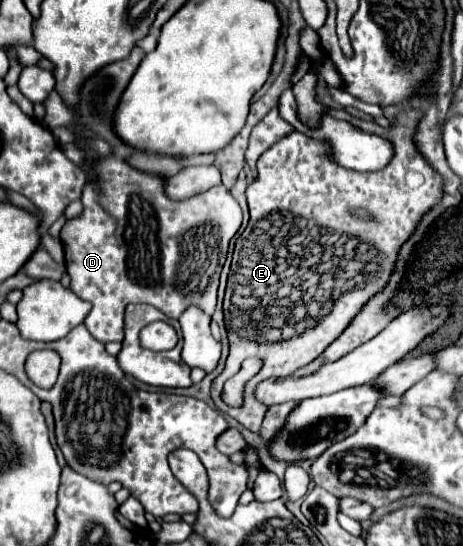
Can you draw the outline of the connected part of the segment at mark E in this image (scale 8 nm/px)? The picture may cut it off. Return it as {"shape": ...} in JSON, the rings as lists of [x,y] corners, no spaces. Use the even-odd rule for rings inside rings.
{"shape":[[[307,72],[293,86],[293,94],[299,104],[299,118],[305,124],[317,126],[321,112],[329,110],[333,118],[351,122],[363,132],[387,138],[393,144],[393,158],[383,170],[377,170],[377,172],[347,170],[332,160],[330,147],[326,142],[314,140],[297,131],[279,140],[273,148],[269,148],[259,158],[257,162],[259,176],[247,188],[247,204],[249,204],[251,220],[245,232],[235,242],[231,278],[227,280],[225,302],[223,302],[225,326],[227,326],[227,338],[229,338],[229,358],[227,358],[225,370],[213,380],[213,386],[211,386],[211,398],[215,406],[223,414],[233,416],[253,432],[259,430],[259,424],[267,410],[267,406],[257,402],[253,396],[255,384],[271,376],[291,376],[297,368],[315,360],[315,356],[319,356],[319,352],[323,352],[323,348],[327,348],[327,344],[331,344],[331,340],[335,340],[335,336],[343,332],[343,328],[347,326],[347,320],[351,320],[351,316],[359,310],[359,304],[363,304],[363,300],[367,300],[371,292],[377,292],[379,288],[383,288],[383,284],[387,284],[401,242],[407,240],[407,236],[413,232],[419,216],[423,216],[427,208],[431,208],[441,200],[441,178],[415,150],[415,144],[411,140],[411,134],[419,118],[417,112],[403,114],[395,126],[385,130],[377,124],[353,118],[345,110],[333,110],[333,108],[325,108],[323,104],[317,104],[315,82],[317,78]],[[305,110],[309,110],[311,120],[305,120],[303,116]],[[355,210],[365,210],[369,218],[355,216]],[[251,356],[263,360],[263,366],[259,374],[255,374],[245,384],[243,404],[239,408],[231,408],[221,400],[223,384],[231,376],[235,376],[241,368],[241,362]]]}

